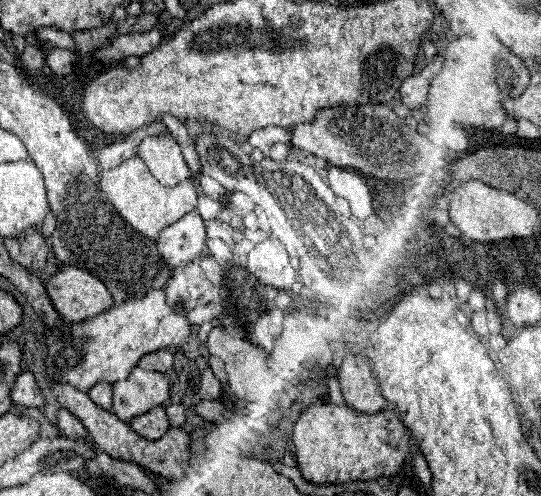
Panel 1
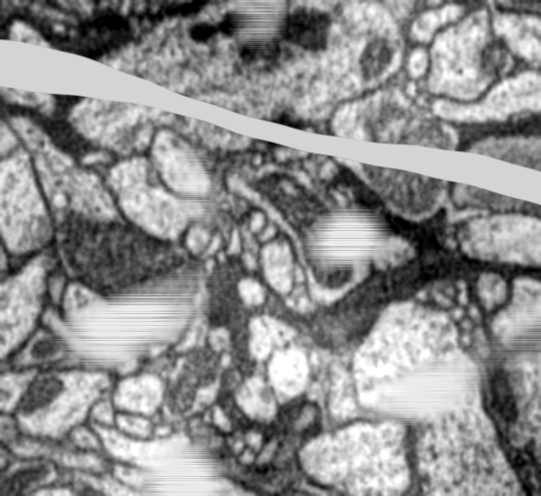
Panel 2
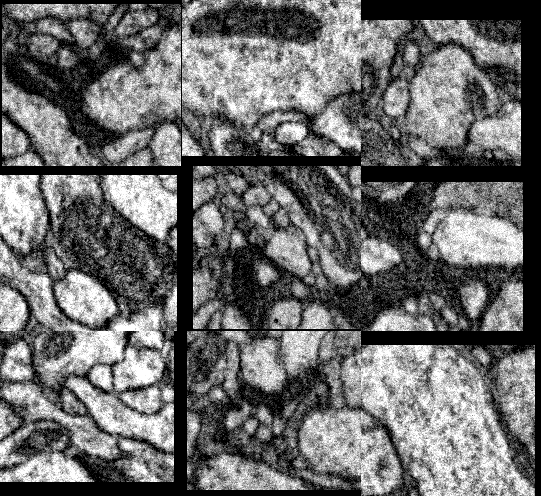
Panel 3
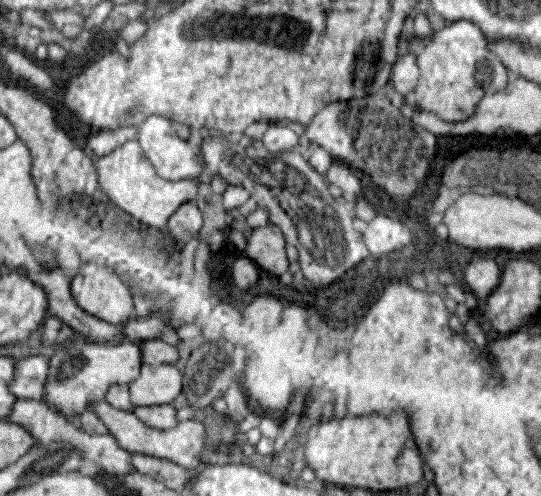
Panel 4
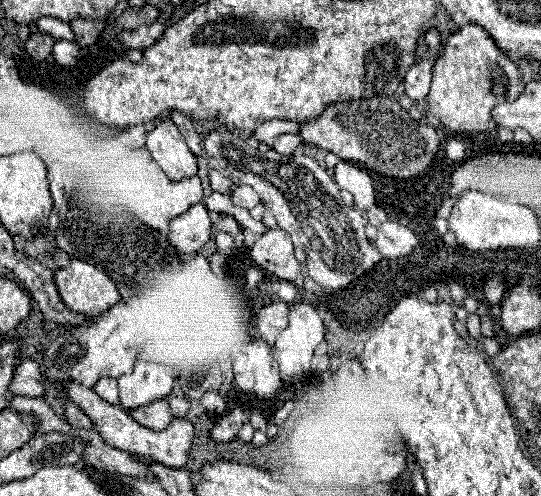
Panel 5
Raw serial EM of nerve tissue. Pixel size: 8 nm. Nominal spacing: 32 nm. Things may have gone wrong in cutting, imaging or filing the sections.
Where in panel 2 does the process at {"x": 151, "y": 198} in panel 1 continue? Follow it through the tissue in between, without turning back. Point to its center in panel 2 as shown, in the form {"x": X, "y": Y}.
{"x": 141, "y": 196}

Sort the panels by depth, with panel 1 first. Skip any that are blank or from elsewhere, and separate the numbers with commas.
1, 5, 3, 4, 2

